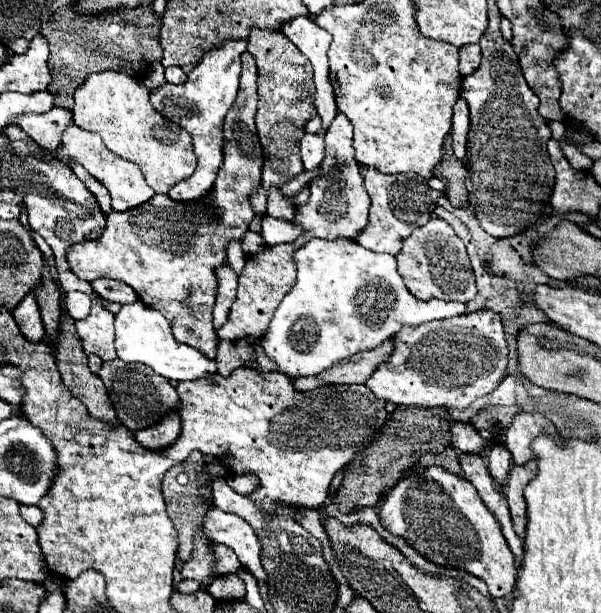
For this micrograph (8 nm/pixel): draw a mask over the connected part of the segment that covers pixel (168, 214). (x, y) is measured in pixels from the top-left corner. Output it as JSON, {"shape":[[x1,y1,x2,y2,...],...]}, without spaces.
{"shape":[[246,51,242,53,242,75,240,75,240,91,232,105,232,109,226,115,224,121,224,163,218,171,216,183,210,189,210,193,202,201,174,201,168,195,154,195,146,205,134,207,132,211,112,211,106,217,106,231,96,241,84,241,78,245,72,245,68,249,68,261,72,271,84,279,84,281,96,281,102,277,118,279,130,285,138,297,152,309,160,311,172,327,172,333,178,343,196,347,198,351,206,353,206,357,216,357,218,351,218,337,212,327,212,307,218,293,218,275,216,269,220,269,228,259,228,243,230,241,242,241,248,225,254,217,254,207,250,203,250,197,254,189,258,189,262,181,262,145,258,141,254,115,256,115,256,63,254,57]]}

